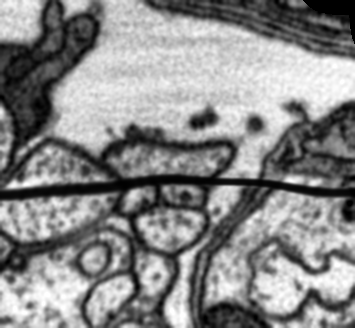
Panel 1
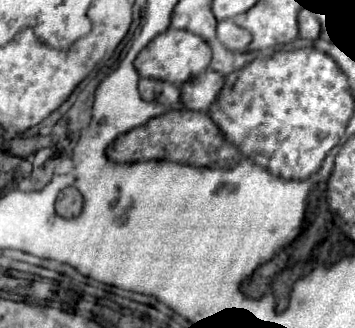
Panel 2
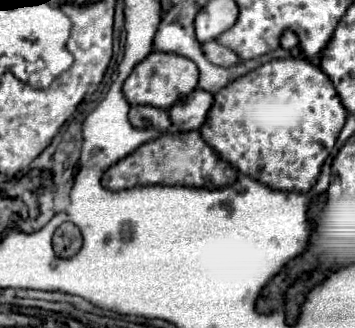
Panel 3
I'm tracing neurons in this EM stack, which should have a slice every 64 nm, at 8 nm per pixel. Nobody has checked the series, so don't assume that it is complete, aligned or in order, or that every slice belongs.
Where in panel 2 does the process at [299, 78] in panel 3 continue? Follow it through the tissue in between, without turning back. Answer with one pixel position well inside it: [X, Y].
[286, 111]

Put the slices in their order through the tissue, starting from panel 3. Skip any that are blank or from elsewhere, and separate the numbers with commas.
3, 2, 1

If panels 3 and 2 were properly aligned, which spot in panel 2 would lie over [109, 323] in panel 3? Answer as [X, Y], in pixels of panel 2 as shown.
[99, 291]

